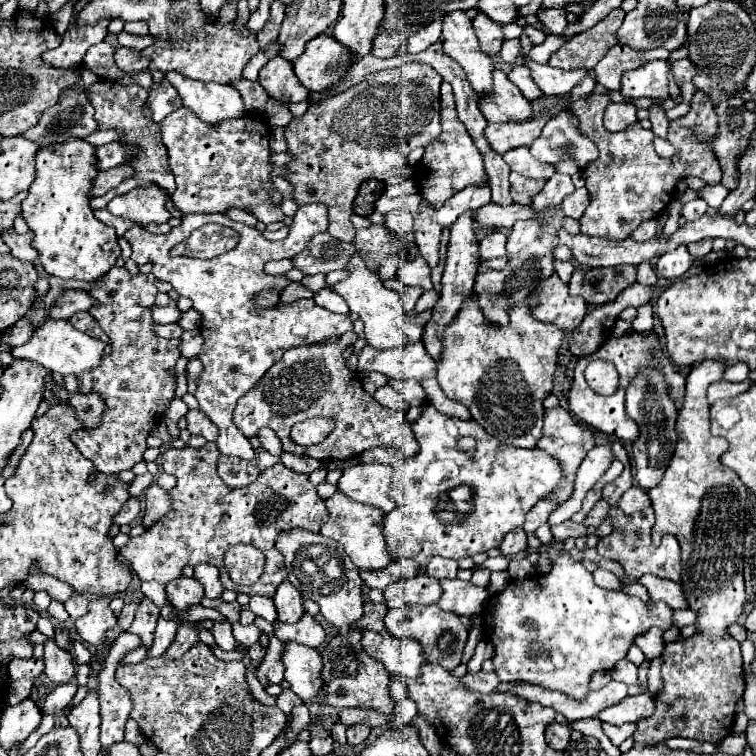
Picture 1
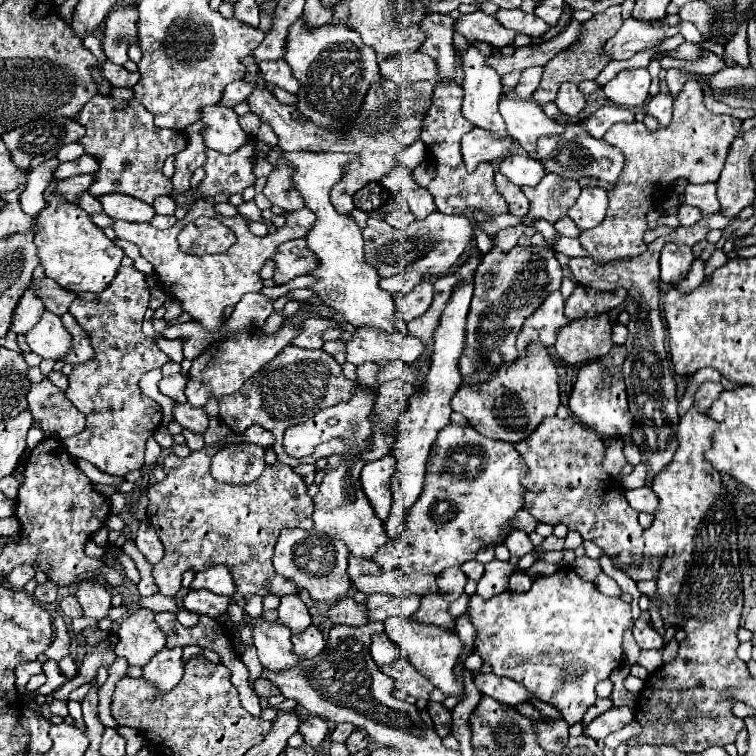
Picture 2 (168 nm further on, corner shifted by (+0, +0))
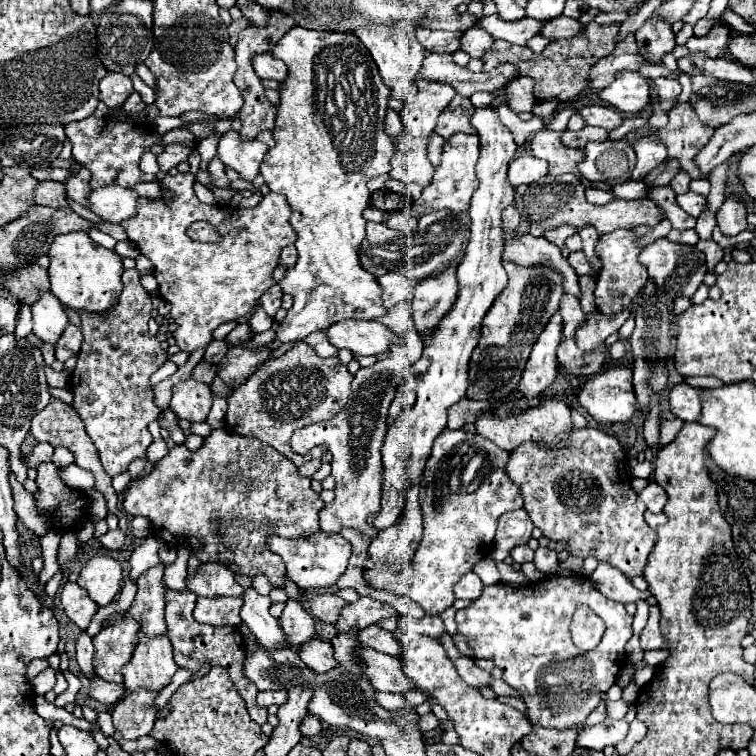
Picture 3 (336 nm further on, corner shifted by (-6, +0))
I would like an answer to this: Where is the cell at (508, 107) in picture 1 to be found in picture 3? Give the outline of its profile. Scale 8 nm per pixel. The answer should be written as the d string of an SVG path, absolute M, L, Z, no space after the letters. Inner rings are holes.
M546 129L534 133L534 137L530 141L532 155L548 161L548 165L550 165L548 173L550 175L572 173L578 179L582 179L580 171L578 171L578 163L582 161L584 153L580 149L564 147L560 141L560 135L562 135L560 131L546 131Z

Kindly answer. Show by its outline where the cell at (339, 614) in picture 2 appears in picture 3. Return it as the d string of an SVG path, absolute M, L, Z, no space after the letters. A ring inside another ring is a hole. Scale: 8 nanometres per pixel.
M300 591L298 601L304 601L308 611L324 623L336 623L342 611L342 599L334 593L304 593Z

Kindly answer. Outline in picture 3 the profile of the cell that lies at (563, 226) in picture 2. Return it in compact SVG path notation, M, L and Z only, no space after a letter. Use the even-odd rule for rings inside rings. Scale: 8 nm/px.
M560 225L560 227L552 229L552 231L546 231L544 237L546 237L550 243L554 243L554 245L564 247L564 241L566 241L572 233L576 233L574 227L570 227L570 225Z

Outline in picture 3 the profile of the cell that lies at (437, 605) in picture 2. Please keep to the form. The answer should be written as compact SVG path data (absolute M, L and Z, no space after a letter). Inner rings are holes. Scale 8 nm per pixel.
M426 615L426 617L422 617L422 619L412 619L412 617L402 617L400 621L398 621L398 627L396 627L396 631L394 631L394 635L396 633L404 633L404 631L412 631L412 633L420 633L420 635L428 635L428 637L440 637L446 629L444 629L444 625L442 625L442 621L440 621L440 617L430 617L430 615Z

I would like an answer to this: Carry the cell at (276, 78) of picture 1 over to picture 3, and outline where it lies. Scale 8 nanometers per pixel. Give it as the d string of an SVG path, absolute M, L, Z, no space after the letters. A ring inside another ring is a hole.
M270 53L254 55L252 65L254 65L260 79L276 79L276 81L286 79L286 65L280 59L270 57Z

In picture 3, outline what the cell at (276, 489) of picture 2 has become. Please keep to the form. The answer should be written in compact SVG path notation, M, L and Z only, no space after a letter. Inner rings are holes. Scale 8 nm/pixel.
M224 427L214 429L198 451L188 451L184 445L172 447L168 455L154 465L152 473L136 481L132 479L128 489L124 491L124 511L130 513L132 517L136 515L146 517L152 525L152 533L158 535L162 541L166 541L170 547L176 547L178 543L184 541L194 549L198 547L198 539L204 539L202 549L192 551L192 555L196 555L202 563L220 561L232 567L236 573L248 577L264 573L270 579L272 587L282 587L286 571L282 561L278 561L278 555L268 551L266 537L270 533L276 533L286 535L290 539L298 539L318 533L320 531L318 513L322 507L324 503L318 497L318 493L312 491L310 479L302 477L290 459L282 457L270 445L264 445L260 455L254 457L252 439L234 435Z

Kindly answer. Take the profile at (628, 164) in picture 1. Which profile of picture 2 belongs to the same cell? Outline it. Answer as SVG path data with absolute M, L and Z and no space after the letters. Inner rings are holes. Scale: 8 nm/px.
M686 81L673 104L670 125L660 127L656 133L648 133L644 123L634 121L626 127L620 125L608 129L604 135L604 141L624 153L624 169L614 187L608 189L610 205L604 221L592 229L586 229L578 237L588 255L600 265L646 251L646 243L642 239L646 231L646 213L668 197L666 191L672 189L676 179L682 177L690 183L716 183L720 177L728 147L738 135L742 121L732 115L716 115L708 111L698 81Z

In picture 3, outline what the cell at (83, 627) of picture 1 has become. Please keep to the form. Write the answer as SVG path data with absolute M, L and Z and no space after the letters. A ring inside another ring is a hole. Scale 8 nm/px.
M94 555L90 557L82 571L78 585L88 591L88 595L100 605L112 603L114 595L118 593L122 585L122 567L116 559L106 557L106 555Z

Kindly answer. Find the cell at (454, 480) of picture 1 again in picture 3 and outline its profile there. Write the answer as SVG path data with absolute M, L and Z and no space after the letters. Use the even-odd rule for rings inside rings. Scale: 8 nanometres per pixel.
M446 429L438 435L422 479L420 509L424 533L416 555L402 567L374 567L366 573L366 581L376 589L408 595L430 615L440 615L444 609L452 607L456 599L454 585L478 561L490 555L498 517L522 507L516 485L504 473L508 457L510 453L476 433Z

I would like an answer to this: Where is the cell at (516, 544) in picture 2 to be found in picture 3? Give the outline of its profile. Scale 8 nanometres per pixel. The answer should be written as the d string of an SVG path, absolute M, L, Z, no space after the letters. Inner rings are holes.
M518 545L518 547L514 547L512 551L510 551L510 557L514 559L514 563L526 563L526 561L532 561L532 557L534 557L534 551L528 547L528 545Z

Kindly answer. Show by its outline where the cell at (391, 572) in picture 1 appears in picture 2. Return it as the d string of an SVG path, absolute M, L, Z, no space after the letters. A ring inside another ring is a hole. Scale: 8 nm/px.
M350 555L348 559L350 559L350 561L348 561L350 579L356 579L356 577L360 577L360 575L380 575L380 573L382 573L380 565L376 565L374 561L358 559L358 557L354 557L354 555Z

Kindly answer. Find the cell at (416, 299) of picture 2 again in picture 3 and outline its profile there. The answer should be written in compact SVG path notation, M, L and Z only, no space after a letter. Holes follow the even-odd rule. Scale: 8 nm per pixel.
M448 267L442 273L420 281L412 299L416 329L434 329L434 325L442 321L442 313L446 313L446 309L454 305L454 293L458 293L454 267Z

